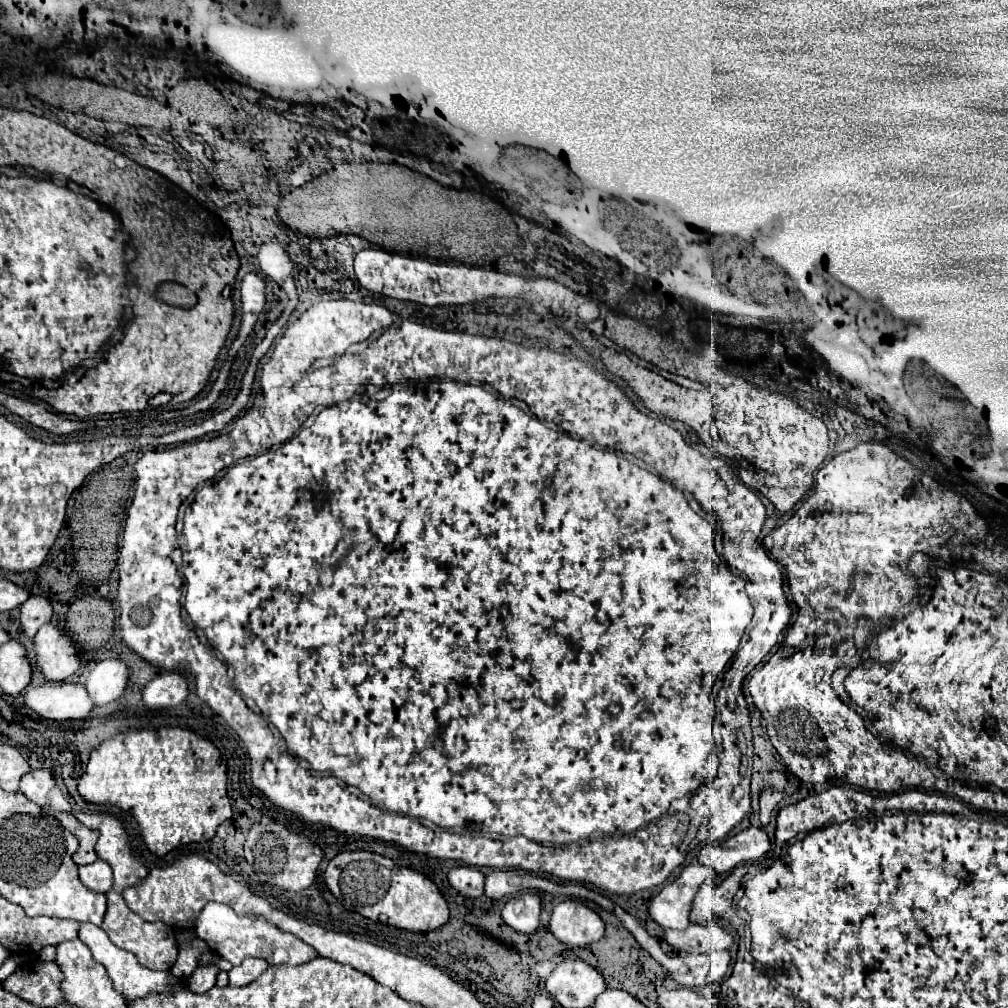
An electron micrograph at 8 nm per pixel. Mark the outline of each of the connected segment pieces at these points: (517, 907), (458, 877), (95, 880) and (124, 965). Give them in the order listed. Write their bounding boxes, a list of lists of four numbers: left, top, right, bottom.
[[502,892,542,934],[448,866,484,898],[80,860,112,894],[78,924,172,1000]]

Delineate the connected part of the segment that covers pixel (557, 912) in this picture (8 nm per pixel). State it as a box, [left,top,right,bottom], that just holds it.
[550,900,604,946]

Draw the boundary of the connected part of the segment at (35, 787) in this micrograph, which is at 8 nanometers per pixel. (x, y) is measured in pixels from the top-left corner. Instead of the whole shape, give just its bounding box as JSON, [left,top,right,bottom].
[20,770,56,806]

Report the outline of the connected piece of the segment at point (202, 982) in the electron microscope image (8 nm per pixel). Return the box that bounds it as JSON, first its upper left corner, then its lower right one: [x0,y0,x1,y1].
[188,964,220,994]

